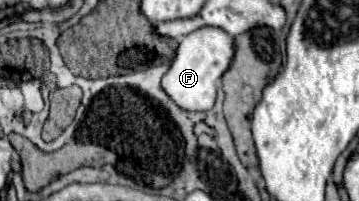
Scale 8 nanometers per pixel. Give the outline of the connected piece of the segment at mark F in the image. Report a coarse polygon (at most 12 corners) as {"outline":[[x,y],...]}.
{"outline":[[212,26],[178,42],[160,86],[182,110],[210,110],[234,56]]}

